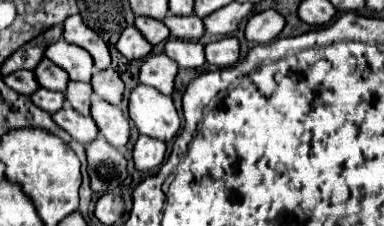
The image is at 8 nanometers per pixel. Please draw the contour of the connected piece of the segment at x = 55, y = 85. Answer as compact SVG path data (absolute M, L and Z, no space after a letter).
M43 58L41 64L37 64L37 68L33 70L33 74L35 74L35 80L39 82L39 86L47 88L47 90L63 92L67 88L67 82L69 82L67 72L61 70L57 64L53 64L47 58Z

